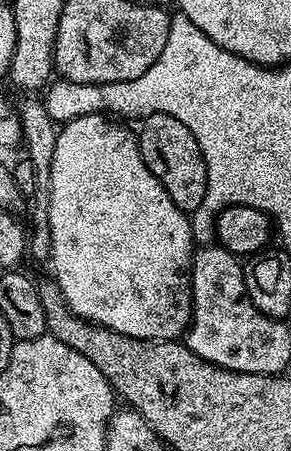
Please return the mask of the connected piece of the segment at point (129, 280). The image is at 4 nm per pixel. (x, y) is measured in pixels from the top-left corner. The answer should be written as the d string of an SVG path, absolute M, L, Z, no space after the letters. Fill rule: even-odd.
M106 114L82 115L71 119L58 128L56 149L52 159L52 189L49 197L49 223L52 231L52 249L50 265L55 266L54 282L59 284L63 299L71 306L71 312L80 319L88 319L102 327L113 329L117 333L125 333L138 339L154 339L156 341L175 341L186 332L191 325L191 256L193 240L191 237L190 218L173 205L173 197L165 193L161 181L153 177L149 165L141 157L138 138L122 122L108 117Z

